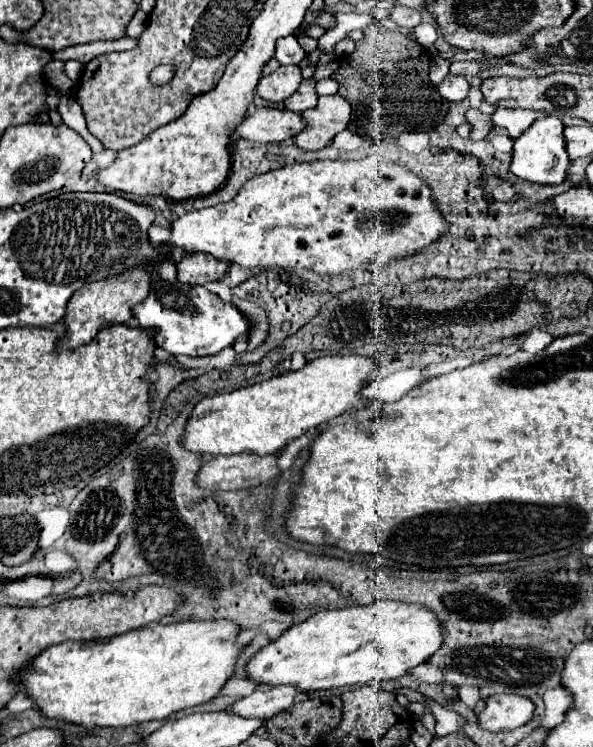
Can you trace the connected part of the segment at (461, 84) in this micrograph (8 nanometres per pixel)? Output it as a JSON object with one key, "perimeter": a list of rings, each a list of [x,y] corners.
{"perimeter":[[[448,75],[442,85],[438,87],[438,93],[450,101],[450,103],[460,103],[462,99],[466,99],[468,95],[468,89],[470,89],[470,83],[464,79],[464,77],[454,77],[454,75]]]}

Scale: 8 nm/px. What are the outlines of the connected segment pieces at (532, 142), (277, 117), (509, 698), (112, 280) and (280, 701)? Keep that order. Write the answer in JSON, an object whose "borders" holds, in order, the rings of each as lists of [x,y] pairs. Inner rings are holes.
{"borders":[[[[548,115],[546,119],[534,121],[516,141],[514,141],[514,157],[510,171],[526,181],[532,183],[544,183],[544,185],[558,185],[566,179],[570,159],[568,151],[564,149],[564,125],[558,117]]],[[[262,107],[248,113],[242,125],[236,129],[238,135],[256,145],[280,143],[284,139],[296,137],[306,127],[306,121],[298,113],[274,107]]],[[[490,695],[478,721],[488,731],[512,731],[534,717],[534,705],[520,695]]],[[[136,267],[136,269],[128,269],[120,275],[112,275],[102,281],[88,283],[88,285],[84,285],[84,289],[78,289],[72,295],[66,317],[64,317],[68,347],[80,347],[84,343],[90,343],[102,329],[130,321],[132,307],[138,305],[140,301],[144,301],[144,297],[148,297],[148,289],[152,287],[150,281],[152,281],[152,269]]],[[[276,685],[268,689],[258,687],[252,695],[238,699],[230,711],[242,717],[274,717],[288,709],[288,705],[294,705],[296,695],[304,695],[304,691],[292,689],[292,685]]]]}

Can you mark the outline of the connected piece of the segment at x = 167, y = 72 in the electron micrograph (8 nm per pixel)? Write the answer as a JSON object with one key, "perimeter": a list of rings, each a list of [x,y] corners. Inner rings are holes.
{"perimeter":[[[160,65],[152,71],[152,83],[156,85],[162,85],[162,83],[168,83],[172,79],[172,67],[166,67],[166,65]]]}

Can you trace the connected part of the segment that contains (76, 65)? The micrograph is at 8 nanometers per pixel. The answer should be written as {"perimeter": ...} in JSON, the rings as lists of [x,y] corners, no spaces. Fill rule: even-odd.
{"perimeter":[[[70,59],[70,61],[66,61],[66,63],[64,63],[64,75],[66,75],[70,81],[78,81],[83,71],[84,66],[80,61]]]}

